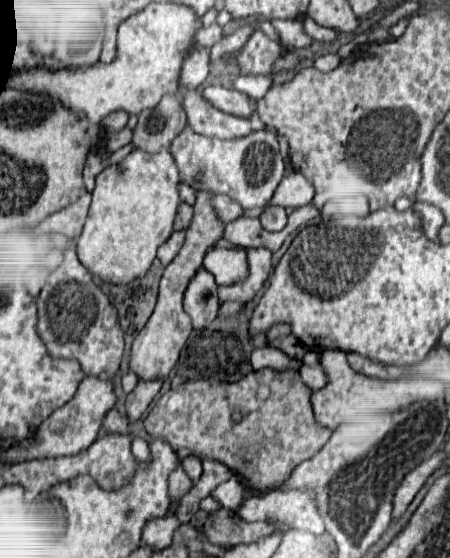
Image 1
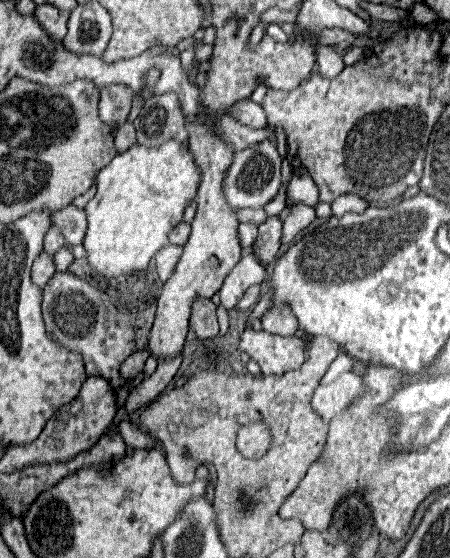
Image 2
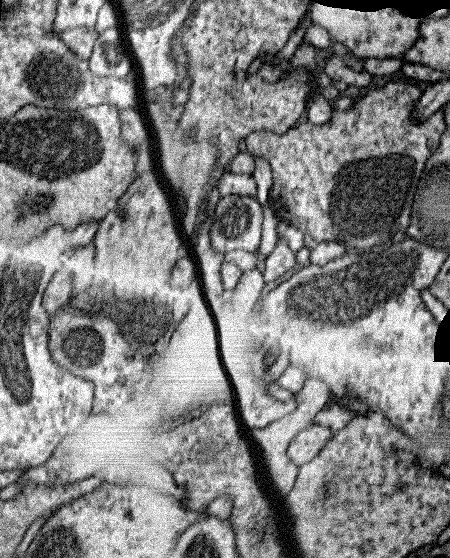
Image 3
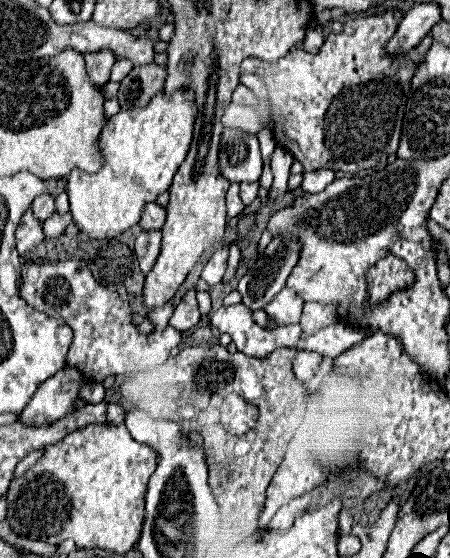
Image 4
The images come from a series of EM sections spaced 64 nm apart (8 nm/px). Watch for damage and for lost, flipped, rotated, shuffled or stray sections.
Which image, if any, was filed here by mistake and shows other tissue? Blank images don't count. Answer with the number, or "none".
none

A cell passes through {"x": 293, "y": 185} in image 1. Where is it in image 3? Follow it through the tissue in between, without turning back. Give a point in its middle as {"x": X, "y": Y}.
{"x": 295, "y": 239}

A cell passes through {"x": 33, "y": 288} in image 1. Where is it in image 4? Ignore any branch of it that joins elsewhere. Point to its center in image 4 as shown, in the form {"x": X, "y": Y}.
{"x": 30, "y": 234}

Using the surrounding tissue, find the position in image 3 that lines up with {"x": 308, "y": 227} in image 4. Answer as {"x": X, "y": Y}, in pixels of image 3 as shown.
{"x": 310, "y": 302}

